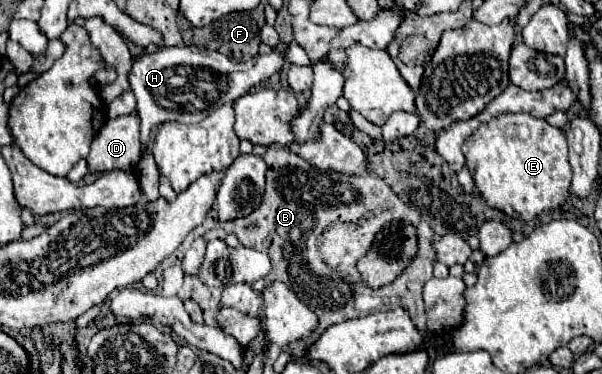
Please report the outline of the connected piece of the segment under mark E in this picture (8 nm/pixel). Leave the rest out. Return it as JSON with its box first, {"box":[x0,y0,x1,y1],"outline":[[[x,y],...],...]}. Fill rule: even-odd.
{"box":[462,113,572,221],"outline":[[[528,113],[502,115],[500,119],[480,125],[462,145],[462,153],[472,171],[476,189],[486,203],[504,211],[508,217],[530,221],[542,211],[556,209],[568,197],[572,169],[568,163],[566,137],[556,127],[552,127],[550,133],[544,119],[530,117]]]}

